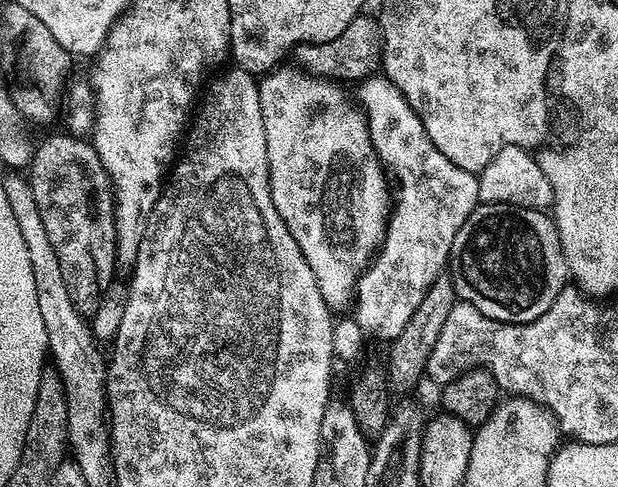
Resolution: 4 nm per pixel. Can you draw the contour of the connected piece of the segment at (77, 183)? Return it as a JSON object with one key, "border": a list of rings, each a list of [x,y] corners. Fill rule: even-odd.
{"border":[[[55,133],[36,144],[29,180],[49,243],[53,243],[57,254],[69,299],[73,299],[73,307],[77,307],[84,319],[91,319],[102,307],[103,289],[110,287],[117,270],[115,194],[94,144],[82,136],[67,133]]]}

